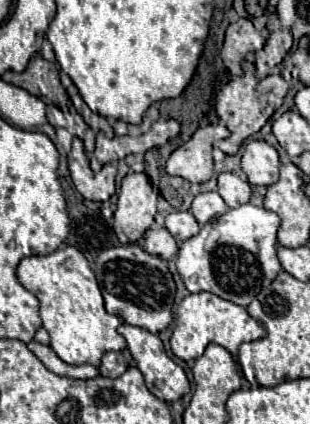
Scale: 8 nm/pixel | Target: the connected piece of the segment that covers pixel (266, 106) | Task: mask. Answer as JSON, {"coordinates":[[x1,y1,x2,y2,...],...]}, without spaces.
{"coordinates":[[244,63,244,75,232,77,216,97,216,113,232,133,230,137,218,141,218,147,224,153,234,155,244,139,248,139,250,135,258,133,264,127,264,123,272,117,272,113,282,105,286,93,288,93,288,83,284,81,282,75,268,75,264,79,256,79,254,67,250,63]]}

